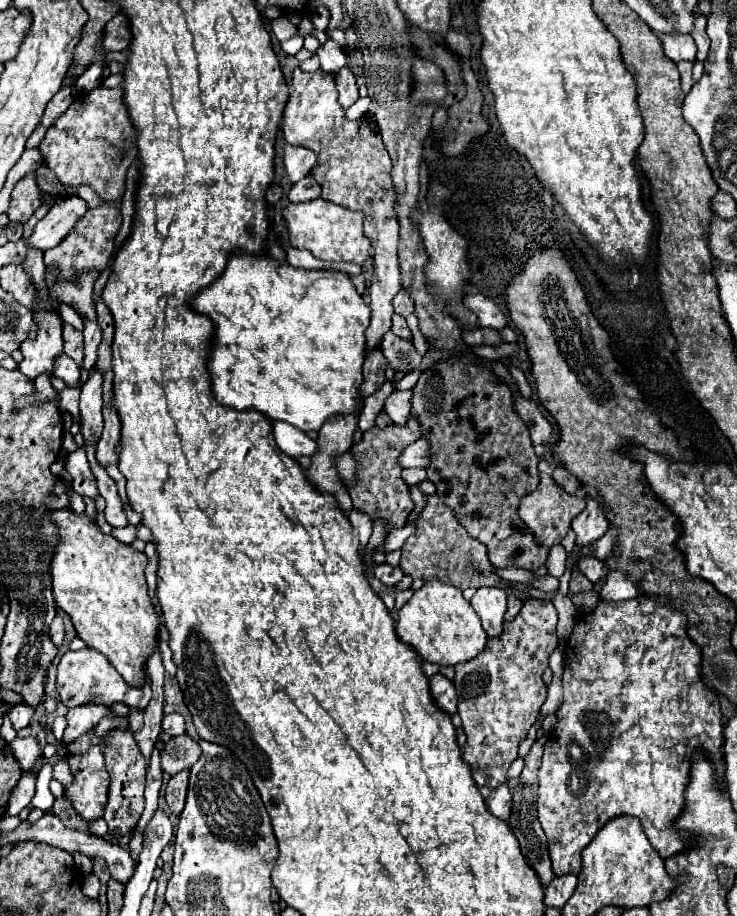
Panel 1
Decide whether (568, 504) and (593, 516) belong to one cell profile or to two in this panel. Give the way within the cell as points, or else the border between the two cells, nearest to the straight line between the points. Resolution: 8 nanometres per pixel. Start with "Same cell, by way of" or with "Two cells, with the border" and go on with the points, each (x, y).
Two cells, with the border (577, 545), (577, 534), (570, 526), (572, 520), (577, 515), (580, 515), (581, 511), (585, 510), (586, 503), (583, 495)

